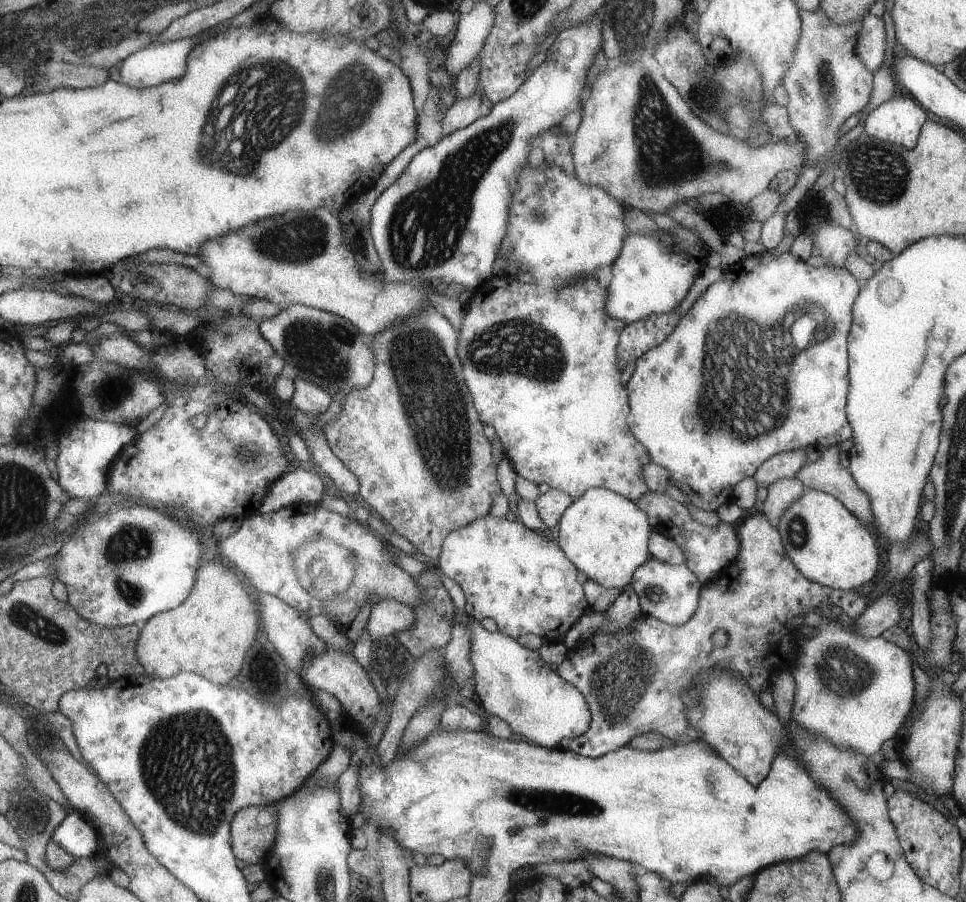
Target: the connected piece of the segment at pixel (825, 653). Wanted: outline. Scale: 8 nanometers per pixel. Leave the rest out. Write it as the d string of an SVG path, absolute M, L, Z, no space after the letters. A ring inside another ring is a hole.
M830 623L817 624L811 638L797 640L797 662L790 666L790 675L795 681L795 694L791 706L791 719L807 734L817 734L841 750L853 750L871 757L879 746L897 732L913 704L913 676L911 660L903 649L876 636L861 638L849 625Z

